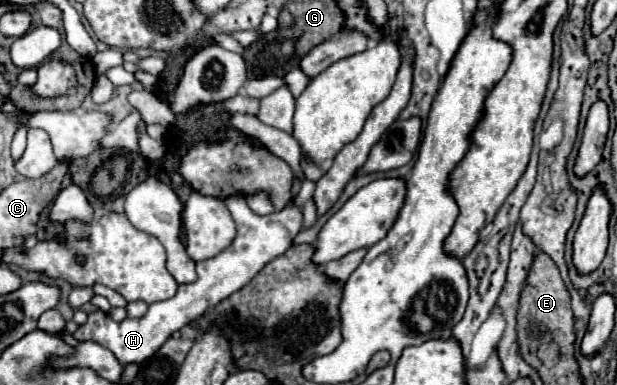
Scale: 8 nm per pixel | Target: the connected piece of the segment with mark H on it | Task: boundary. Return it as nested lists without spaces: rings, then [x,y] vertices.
[[[226,198],[226,206],[228,206],[234,222],[238,224],[238,234],[236,234],[234,242],[226,250],[222,250],[218,256],[196,264],[196,274],[198,274],[196,282],[180,284],[174,298],[152,304],[148,308],[146,316],[142,316],[142,318],[126,318],[122,322],[114,322],[102,310],[94,310],[88,314],[86,324],[78,326],[78,330],[74,332],[74,338],[76,340],[82,340],[82,338],[94,340],[94,342],[106,346],[118,358],[118,362],[122,366],[142,364],[144,360],[154,356],[160,350],[160,346],[176,330],[190,324],[194,318],[198,318],[198,314],[204,314],[210,306],[216,306],[218,302],[222,302],[222,298],[228,298],[234,290],[240,290],[242,286],[246,286],[246,282],[250,282],[250,278],[254,278],[254,274],[258,274],[258,270],[262,270],[262,266],[266,266],[266,262],[270,262],[270,258],[284,254],[292,246],[294,236],[302,228],[302,210],[300,208],[286,206],[284,210],[274,212],[270,216],[256,216],[248,208],[246,202],[228,202],[228,198]]]

